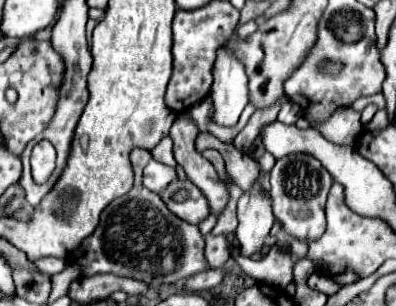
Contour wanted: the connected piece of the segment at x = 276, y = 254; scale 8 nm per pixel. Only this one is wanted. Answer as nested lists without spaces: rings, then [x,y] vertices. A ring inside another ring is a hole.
[[[227,233],[225,235],[229,241],[229,249],[231,249],[231,257],[239,263],[239,267],[253,279],[257,279],[259,283],[267,283],[267,285],[275,285],[285,289],[291,281],[293,281],[293,259],[285,253],[281,253],[277,249],[277,245],[273,245],[270,251],[260,260],[252,260],[248,257],[241,257],[239,249],[233,245],[235,235]]]

